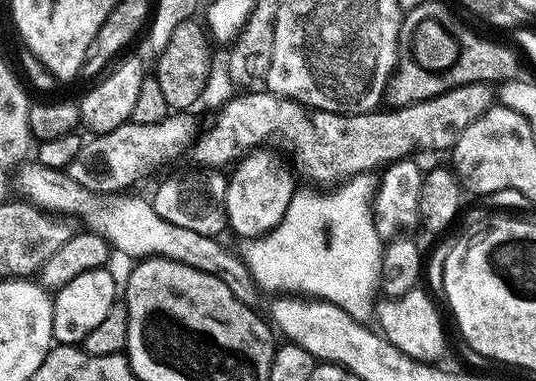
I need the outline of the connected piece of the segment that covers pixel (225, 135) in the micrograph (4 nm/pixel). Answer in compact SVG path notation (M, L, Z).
M483 82L481 84L465 84L456 86L436 98L428 98L419 104L409 104L397 110L382 112L375 110L356 114L355 116L341 116L335 112L318 112L318 124L313 120L311 113L305 104L297 104L294 100L288 100L274 95L269 90L246 90L235 100L230 100L214 116L210 129L202 137L195 139L192 144L194 150L195 165L206 170L222 170L225 164L233 165L247 155L249 148L258 148L271 140L274 144L282 144L290 140L290 160L293 171L299 177L307 180L307 185L328 184L324 186L337 186L353 176L373 173L373 168L393 165L407 158L413 157L413 152L442 152L453 149L454 144L490 108L495 107L496 92L491 85Z

